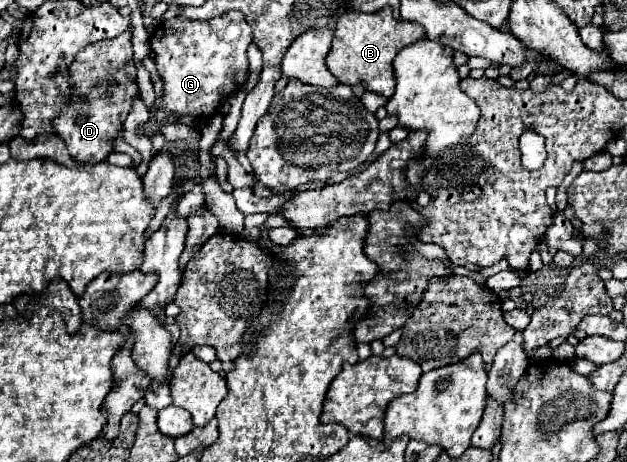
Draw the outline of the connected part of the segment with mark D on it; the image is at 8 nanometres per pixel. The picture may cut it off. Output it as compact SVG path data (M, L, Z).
M127 29L119 37L87 45L69 67L75 93L65 115L57 117L57 123L61 123L61 139L65 141L69 155L83 165L101 163L113 151L113 141L131 109L131 99L139 93L137 85L133 85L123 71L123 63L131 55L131 31Z

